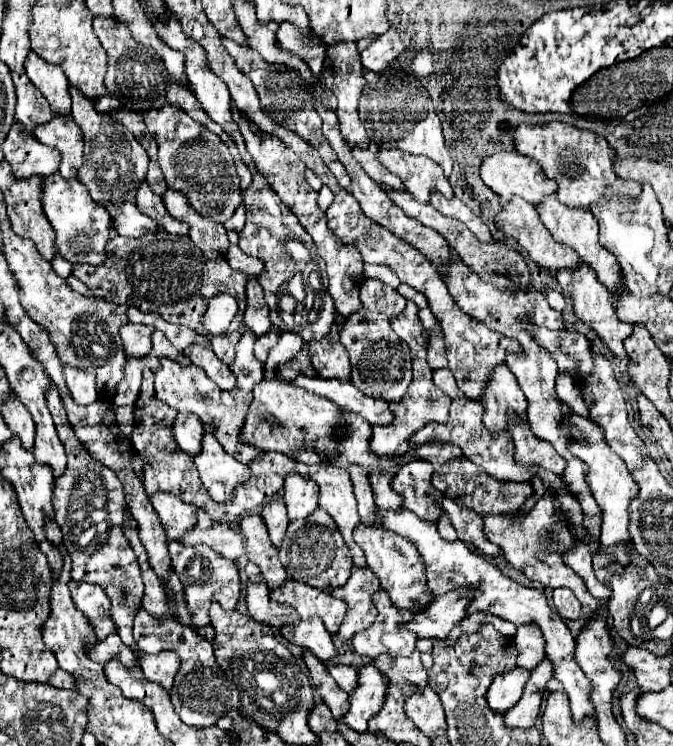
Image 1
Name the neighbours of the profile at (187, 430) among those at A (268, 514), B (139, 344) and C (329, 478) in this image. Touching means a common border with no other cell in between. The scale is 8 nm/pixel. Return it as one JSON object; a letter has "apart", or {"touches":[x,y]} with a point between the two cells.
{"A":"apart","B":"apart","C":"apart"}

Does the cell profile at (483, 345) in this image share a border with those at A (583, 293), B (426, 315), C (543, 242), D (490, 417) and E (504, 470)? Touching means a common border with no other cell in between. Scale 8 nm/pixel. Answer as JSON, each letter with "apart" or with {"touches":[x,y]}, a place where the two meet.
{"A":"apart","B":{"touches":[434,316]},"C":"apart","D":{"touches":[488,380]},"E":{"touches":[459,387]}}

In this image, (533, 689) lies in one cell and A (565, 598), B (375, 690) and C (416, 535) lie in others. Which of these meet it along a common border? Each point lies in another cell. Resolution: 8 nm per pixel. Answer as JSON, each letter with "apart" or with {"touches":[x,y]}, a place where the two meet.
{"A":"apart","B":"apart","C":{"touches":[552,663]}}

